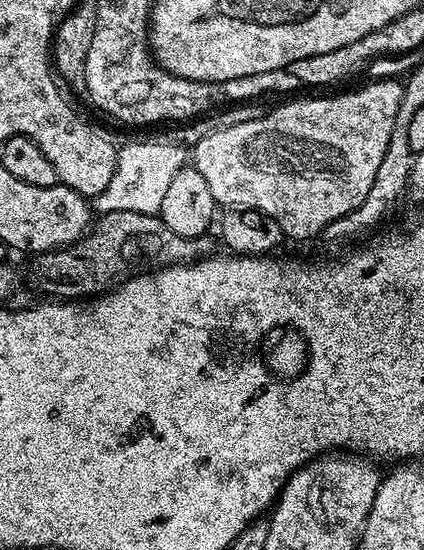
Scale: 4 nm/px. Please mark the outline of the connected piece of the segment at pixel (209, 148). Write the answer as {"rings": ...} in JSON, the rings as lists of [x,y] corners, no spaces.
{"rings":[[[380,78],[361,90],[336,94],[333,98],[297,97],[261,118],[248,118],[210,131],[205,138],[197,140],[196,151],[191,152],[190,158],[206,179],[217,207],[262,212],[282,228],[288,240],[320,236],[330,223],[354,212],[366,200],[366,192],[370,192],[370,184],[374,184],[374,175],[382,165],[382,156],[386,156],[394,116],[403,95],[403,81]]]}

